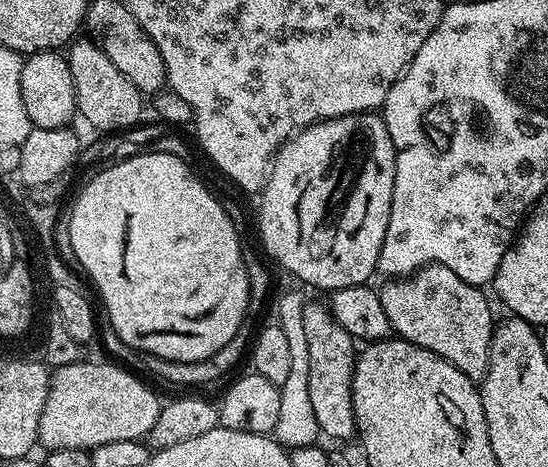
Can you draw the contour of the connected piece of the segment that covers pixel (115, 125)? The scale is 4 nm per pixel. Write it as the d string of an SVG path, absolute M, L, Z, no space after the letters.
M88 38L79 40L77 39L66 52L70 74L74 78L77 113L81 117L84 115L84 120L90 127L104 132L100 134L116 134L112 132L118 131L119 128L135 129L141 123L142 93L130 83L126 74L122 74L122 70L118 70L118 66L114 66L114 62L110 62L110 58L106 58L99 43Z

